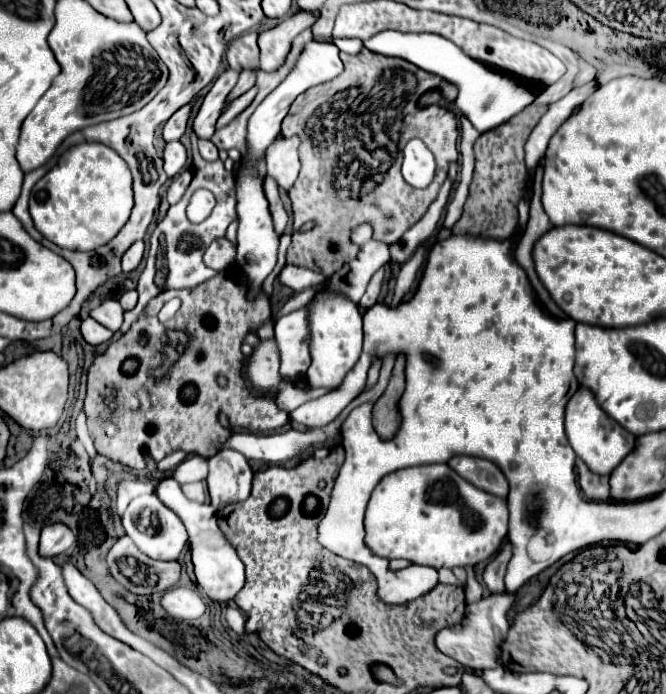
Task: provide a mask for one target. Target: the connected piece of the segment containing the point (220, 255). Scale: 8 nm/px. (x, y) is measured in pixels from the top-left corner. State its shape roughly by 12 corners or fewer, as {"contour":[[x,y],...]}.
{"contour":[[219,237],[207,247],[203,261],[223,271],[235,261],[237,245]]}

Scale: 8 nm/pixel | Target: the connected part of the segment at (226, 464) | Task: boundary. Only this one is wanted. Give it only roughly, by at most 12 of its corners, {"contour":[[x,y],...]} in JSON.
{"contour":[[235,449],[209,459],[213,507],[245,501],[253,471]]}

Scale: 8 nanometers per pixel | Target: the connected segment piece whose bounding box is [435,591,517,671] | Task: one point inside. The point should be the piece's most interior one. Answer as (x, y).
(474, 642)

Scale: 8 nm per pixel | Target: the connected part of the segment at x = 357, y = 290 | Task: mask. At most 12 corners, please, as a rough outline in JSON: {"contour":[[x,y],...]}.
{"contour":[[369,239],[327,287],[359,303],[379,267],[391,261],[389,247]]}

